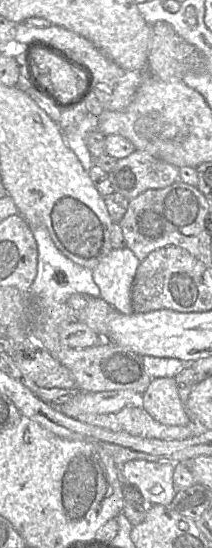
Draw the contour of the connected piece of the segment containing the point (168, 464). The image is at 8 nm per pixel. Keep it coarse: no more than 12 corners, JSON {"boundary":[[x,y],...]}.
{"boundary":[[131,460],[119,466],[124,484],[146,505],[169,506],[175,462]]}

